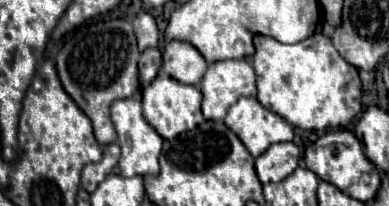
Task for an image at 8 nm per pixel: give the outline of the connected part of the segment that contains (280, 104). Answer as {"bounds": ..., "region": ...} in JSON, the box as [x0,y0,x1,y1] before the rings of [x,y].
{"bounds":[253,32,361,132],"region":[[[317,32],[317,34],[313,34],[311,38],[307,38],[307,40],[303,40],[303,42],[297,42],[297,44],[281,44],[279,40],[275,40],[275,38],[271,38],[271,36],[257,34],[257,36],[255,36],[255,48],[257,48],[257,52],[255,52],[255,56],[253,56],[253,68],[255,68],[255,74],[257,74],[257,100],[259,100],[267,110],[271,110],[271,112],[279,114],[283,120],[287,120],[291,126],[305,128],[305,130],[315,130],[315,132],[323,132],[325,128],[327,128],[327,130],[335,130],[335,128],[345,128],[345,126],[361,112],[361,80],[359,80],[359,74],[357,74],[355,66],[351,66],[349,62],[345,62],[345,60],[341,58],[341,54],[335,50],[331,38],[327,38],[327,36],[323,36],[321,32]]]}

